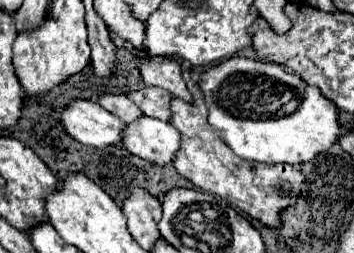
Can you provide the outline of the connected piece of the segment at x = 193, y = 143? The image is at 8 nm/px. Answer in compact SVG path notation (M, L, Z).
M190 71L182 73L190 93L194 95L194 103L186 103L182 99L172 99L172 125L182 135L182 147L174 159L176 171L186 177L194 187L214 193L222 199L226 199L230 205L242 209L252 219L258 219L266 227L280 229L282 219L280 213L292 205L296 205L296 197L300 197L300 189L304 185L304 175L286 163L280 165L266 165L256 161L240 159L228 149L216 133L212 133L212 127L208 125L208 111L204 105L204 95L200 93L198 85L190 79Z

